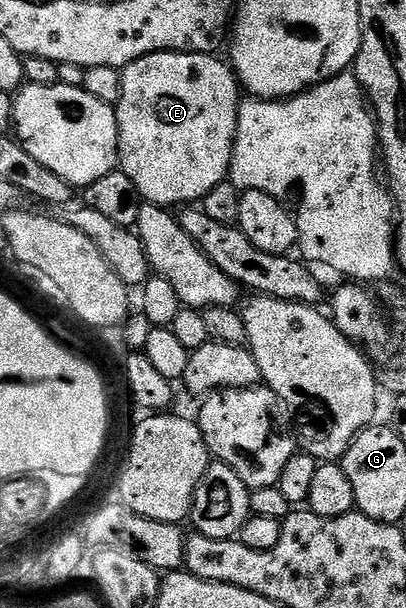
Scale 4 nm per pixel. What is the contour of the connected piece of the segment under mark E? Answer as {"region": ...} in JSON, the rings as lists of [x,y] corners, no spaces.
{"region":[[[148,53],[125,66],[117,111],[119,169],[135,183],[148,204],[185,207],[200,202],[211,187],[228,178],[237,134],[237,74],[212,53]]]}

